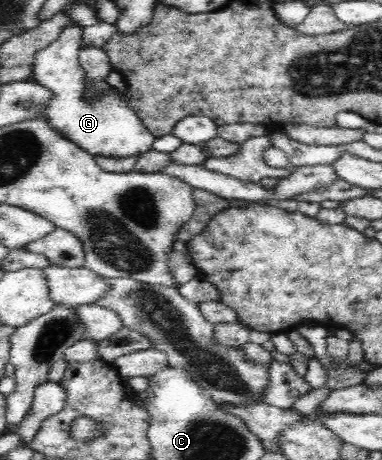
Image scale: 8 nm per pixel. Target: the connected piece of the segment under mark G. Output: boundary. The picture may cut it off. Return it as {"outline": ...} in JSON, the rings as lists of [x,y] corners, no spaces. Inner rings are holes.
{"outline":[[[79,24],[68,25],[56,42],[35,54],[31,78],[52,93],[44,109],[44,118],[51,128],[92,156],[128,158],[150,152],[155,136],[113,86],[94,100],[85,100],[87,78],[79,61],[83,30]]]}

